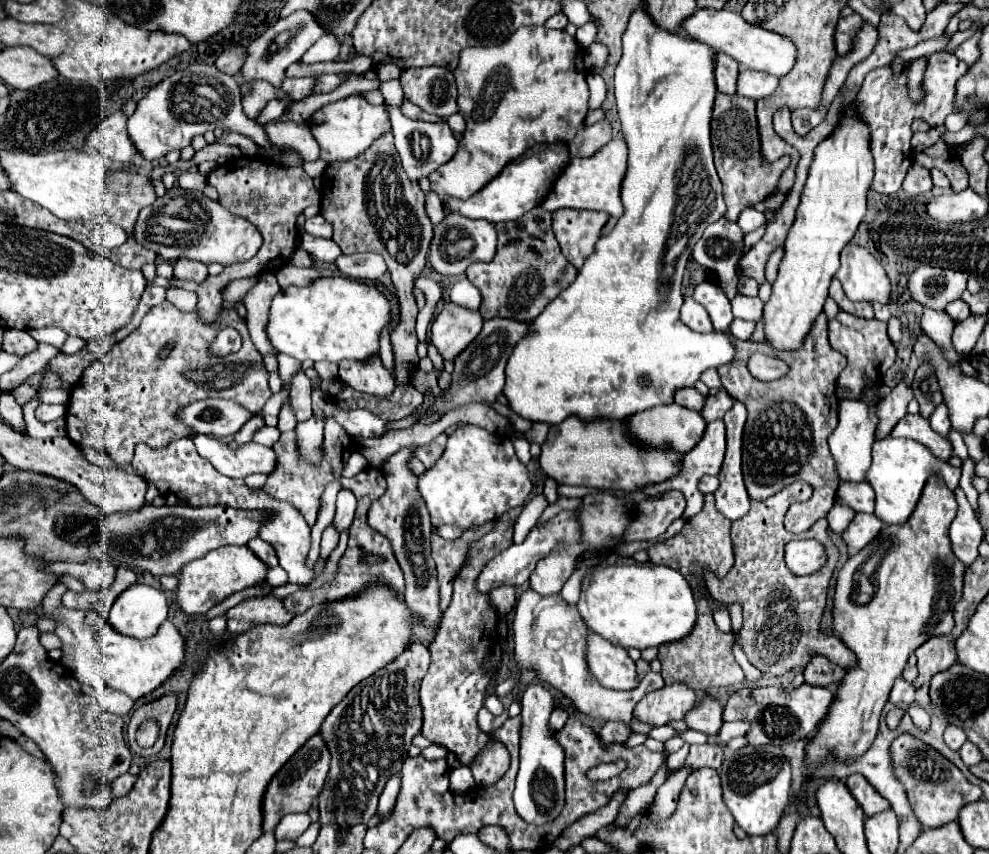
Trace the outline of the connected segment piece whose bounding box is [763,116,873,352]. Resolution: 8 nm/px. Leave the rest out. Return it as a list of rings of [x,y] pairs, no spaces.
[[[845,116],[837,124],[833,134],[815,148],[815,158],[809,168],[809,178],[801,192],[797,218],[785,240],[785,256],[779,266],[779,276],[773,284],[771,300],[763,308],[765,336],[775,350],[789,350],[789,352],[799,350],[817,314],[823,310],[829,284],[835,272],[839,270],[839,254],[845,248],[845,244],[851,242],[859,222],[865,216],[867,190],[871,186],[871,180],[873,180],[873,156],[869,148],[869,128],[863,124],[859,116]]]

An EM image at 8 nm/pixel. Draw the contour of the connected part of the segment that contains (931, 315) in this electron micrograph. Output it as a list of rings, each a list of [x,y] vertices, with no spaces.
[[[925,308],[923,318],[921,318],[921,328],[935,342],[935,346],[943,352],[943,358],[949,364],[957,364],[961,360],[951,342],[953,326],[955,326],[955,322],[951,316],[947,316],[947,312],[937,312],[937,310]]]

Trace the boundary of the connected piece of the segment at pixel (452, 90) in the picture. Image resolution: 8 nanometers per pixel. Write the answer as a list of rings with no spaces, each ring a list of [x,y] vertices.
[[[425,66],[403,70],[401,84],[405,98],[429,114],[449,118],[459,112],[455,76],[447,68]]]

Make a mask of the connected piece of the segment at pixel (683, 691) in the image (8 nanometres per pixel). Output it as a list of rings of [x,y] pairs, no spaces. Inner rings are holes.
[[[663,686],[639,700],[633,718],[651,726],[663,726],[671,720],[683,720],[683,716],[693,708],[695,692],[687,686]]]

